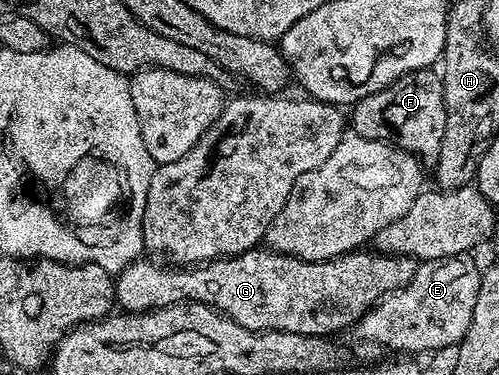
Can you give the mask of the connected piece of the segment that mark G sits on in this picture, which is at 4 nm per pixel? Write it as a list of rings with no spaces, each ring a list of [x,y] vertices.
[[[255,247],[238,253],[234,257],[219,257],[216,261],[208,261],[205,265],[192,265],[189,267],[175,267],[170,263],[163,263],[158,259],[150,259],[154,261],[146,261],[147,259],[139,259],[133,261],[128,267],[124,267],[121,273],[117,274],[114,282],[114,295],[117,304],[128,313],[149,313],[151,309],[163,309],[169,305],[175,305],[181,301],[195,301],[196,303],[204,303],[205,305],[213,305],[219,313],[225,313],[236,323],[240,323],[240,327],[248,327],[252,331],[288,331],[296,335],[308,335],[309,337],[330,337],[338,335],[341,329],[349,330],[358,324],[358,320],[365,315],[367,311],[374,308],[374,304],[380,300],[386,293],[390,293],[394,289],[404,287],[412,279],[412,275],[416,275],[419,267],[419,260],[416,257],[403,257],[401,255],[391,255],[381,251],[373,251],[374,253],[366,253],[367,251],[355,251],[353,253],[345,253],[339,257],[333,257],[327,261],[305,261],[299,257],[289,257],[287,253],[276,253],[269,247]]]

